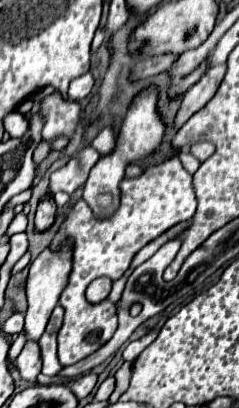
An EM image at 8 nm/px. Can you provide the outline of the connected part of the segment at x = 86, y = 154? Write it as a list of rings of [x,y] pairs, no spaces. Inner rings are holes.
[[[91,146],[83,148],[79,152],[79,156],[71,158],[67,162],[67,166],[63,166],[57,172],[51,174],[51,186],[49,186],[49,190],[53,194],[59,192],[59,190],[63,190],[67,194],[73,194],[77,188],[81,188],[85,184],[91,168],[97,164],[99,158],[101,156],[99,156],[99,152],[95,148],[91,148]]]

